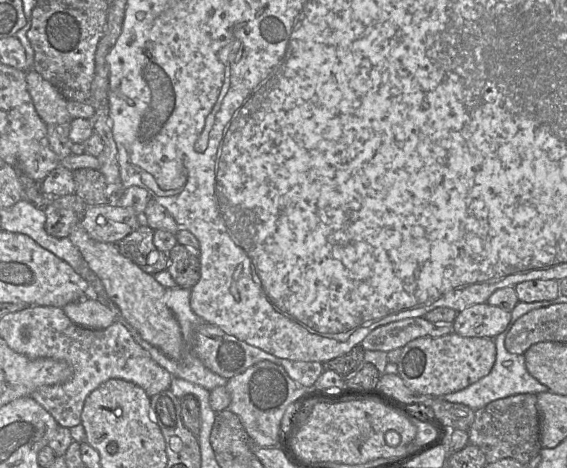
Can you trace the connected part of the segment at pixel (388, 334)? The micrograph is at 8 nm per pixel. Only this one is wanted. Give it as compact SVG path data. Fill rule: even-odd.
M424 317L408 318L380 326L361 343L364 350L389 352L421 337L440 337L453 332L453 323L432 323Z

